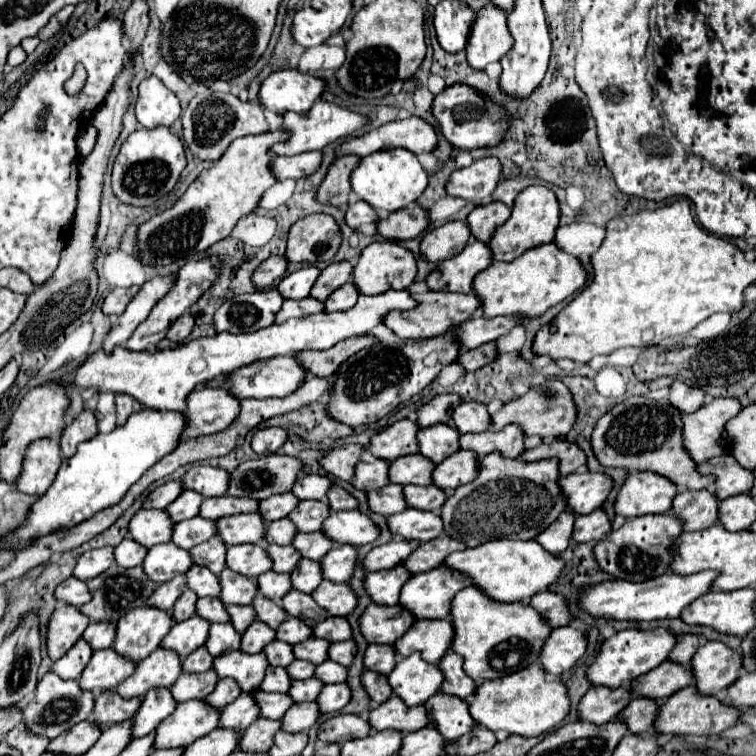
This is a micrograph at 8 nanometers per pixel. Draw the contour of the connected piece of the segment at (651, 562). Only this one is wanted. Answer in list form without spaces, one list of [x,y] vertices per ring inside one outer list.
[[[672,513],[626,519],[626,523],[620,529],[612,531],[608,537],[600,539],[594,545],[594,557],[600,569],[612,577],[626,579],[626,581],[648,581],[652,577],[668,573],[672,561],[668,547],[680,533],[682,533],[682,523]]]

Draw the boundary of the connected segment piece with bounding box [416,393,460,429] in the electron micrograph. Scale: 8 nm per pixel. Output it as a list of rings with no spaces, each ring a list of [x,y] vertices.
[[[446,393],[446,395],[436,395],[430,403],[422,405],[418,409],[418,427],[430,427],[436,423],[448,423],[450,421],[450,409],[460,405],[460,397],[454,393]]]

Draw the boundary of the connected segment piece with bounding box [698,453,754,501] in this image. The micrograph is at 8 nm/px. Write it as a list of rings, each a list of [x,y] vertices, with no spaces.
[[[724,453],[720,457],[712,457],[712,461],[700,463],[698,469],[704,475],[716,477],[716,497],[720,497],[720,501],[728,499],[732,495],[748,493],[754,483],[752,471],[742,469],[730,453]]]

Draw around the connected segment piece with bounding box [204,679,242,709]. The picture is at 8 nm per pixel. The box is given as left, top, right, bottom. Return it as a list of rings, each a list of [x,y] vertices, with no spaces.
[[[220,679],[218,685],[216,685],[216,689],[212,691],[212,695],[208,695],[204,701],[206,701],[206,705],[210,705],[210,707],[222,709],[222,707],[226,707],[228,703],[232,703],[240,693],[242,693],[242,691],[240,691],[240,687],[236,685],[236,681],[232,681],[232,679]]]

